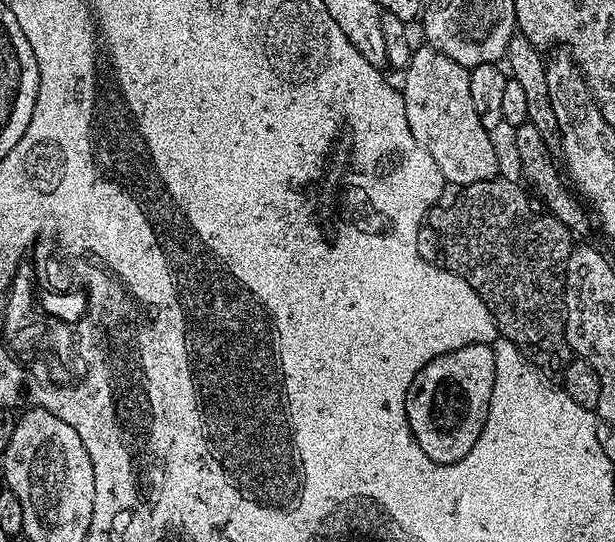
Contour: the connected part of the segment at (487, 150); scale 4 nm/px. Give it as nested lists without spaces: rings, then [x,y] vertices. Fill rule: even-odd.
[[[428,46],[414,47],[408,67],[404,69],[405,109],[407,126],[415,134],[415,142],[435,158],[435,166],[443,174],[446,185],[460,181],[482,181],[498,175],[497,148],[493,145],[490,129],[479,122],[475,102],[471,102],[470,69],[439,50]]]

